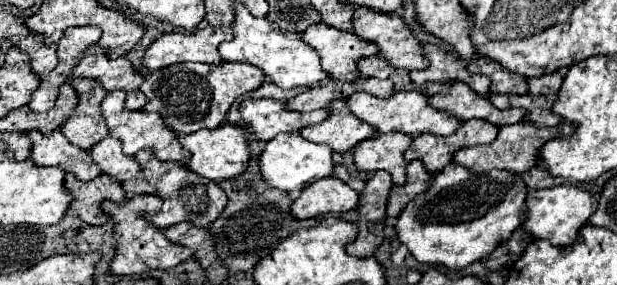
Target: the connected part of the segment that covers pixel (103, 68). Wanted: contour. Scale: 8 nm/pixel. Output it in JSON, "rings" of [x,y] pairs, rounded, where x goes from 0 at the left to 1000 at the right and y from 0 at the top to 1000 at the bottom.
{"rings":[[[157,158],[141,172],[135,207],[118,235],[112,277],[125,277],[125,270],[154,277],[160,298],[167,298],[170,319],[183,319],[183,312],[203,319],[206,382],[229,382],[235,368],[235,333],[229,333],[225,319],[232,270],[216,242],[216,228],[203,200],[173,207],[170,179]]]}

